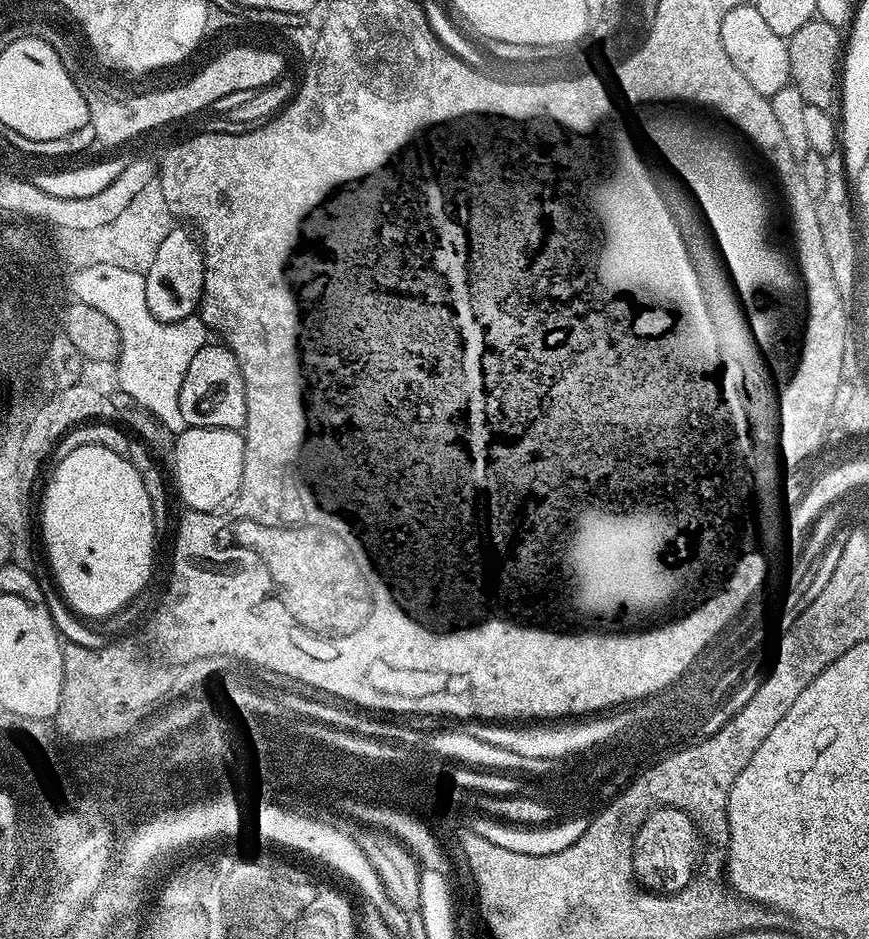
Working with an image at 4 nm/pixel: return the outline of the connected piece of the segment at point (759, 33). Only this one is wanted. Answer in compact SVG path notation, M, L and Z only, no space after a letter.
M746 2L742 6L734 6L726 18L722 18L722 46L738 66L738 74L758 90L758 94L771 97L790 84L790 54L788 53L788 41L785 37L774 34L770 26L758 14L755 3Z

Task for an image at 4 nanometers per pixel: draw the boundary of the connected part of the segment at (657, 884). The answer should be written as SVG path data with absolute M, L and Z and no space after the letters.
M654 808L645 817L635 834L635 844L632 847L632 861L629 863L629 876L639 891L645 895L660 895L660 899L676 900L676 896L684 896L684 886L691 883L692 866L698 859L700 838L691 818L680 808Z

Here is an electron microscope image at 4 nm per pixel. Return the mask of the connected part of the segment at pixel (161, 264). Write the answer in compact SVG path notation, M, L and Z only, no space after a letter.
M179 226L169 229L145 273L147 308L161 324L180 323L195 315L204 293L206 264L201 243Z

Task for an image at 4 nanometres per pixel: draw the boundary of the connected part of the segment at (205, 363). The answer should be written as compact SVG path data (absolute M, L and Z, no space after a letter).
M209 342L194 354L188 364L184 381L180 387L181 412L190 428L231 428L245 427L249 413L245 404L246 388L244 371L239 368L239 360L231 348L223 343Z

